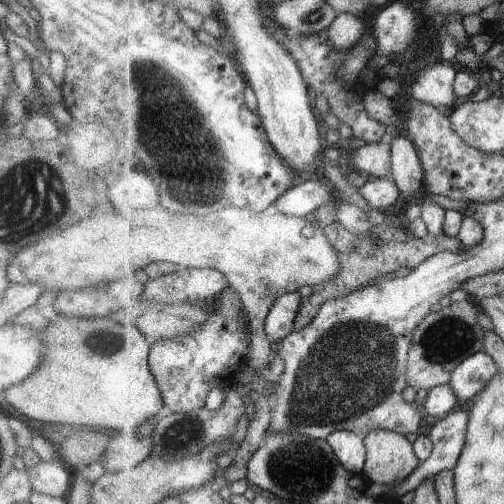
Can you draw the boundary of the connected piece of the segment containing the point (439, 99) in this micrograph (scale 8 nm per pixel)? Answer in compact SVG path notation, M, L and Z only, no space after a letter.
M455 60L434 62L422 68L410 83L410 92L418 101L432 104L451 112L462 100L455 94L455 81L460 74Z

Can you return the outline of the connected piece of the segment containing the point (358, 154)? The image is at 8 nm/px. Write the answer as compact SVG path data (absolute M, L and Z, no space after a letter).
M388 140L380 143L363 143L362 146L353 149L348 147L349 160L352 166L358 168L368 177L378 179L386 177L391 168L392 148Z

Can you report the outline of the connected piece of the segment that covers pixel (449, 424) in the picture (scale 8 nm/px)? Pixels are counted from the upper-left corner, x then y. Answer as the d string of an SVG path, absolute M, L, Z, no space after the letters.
M468 410L452 412L448 417L435 421L429 436L435 445L432 457L421 464L417 473L407 480L406 486L398 486L400 494L416 491L418 483L446 470L454 471L467 446L469 421Z

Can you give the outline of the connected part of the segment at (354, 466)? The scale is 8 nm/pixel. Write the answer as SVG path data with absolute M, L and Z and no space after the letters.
M341 429L334 432L327 442L333 447L335 456L349 474L355 476L364 473L369 454L364 436Z

